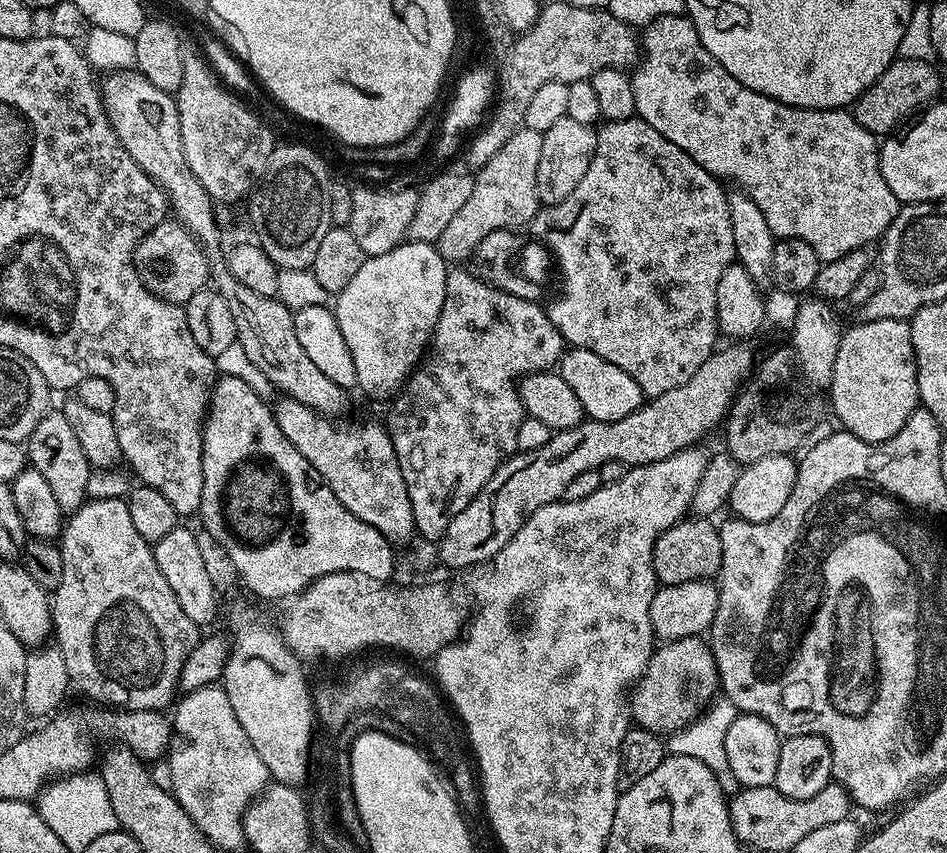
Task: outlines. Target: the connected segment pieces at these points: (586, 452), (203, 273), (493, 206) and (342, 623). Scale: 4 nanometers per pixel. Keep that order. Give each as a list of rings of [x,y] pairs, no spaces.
[[[736,342],[731,345],[733,348],[721,347],[719,350],[713,351],[710,358],[706,358],[706,362],[702,362],[702,366],[698,366],[698,370],[694,374],[694,378],[690,378],[690,382],[686,382],[682,386],[674,386],[674,390],[666,390],[666,394],[658,394],[651,397],[647,402],[640,405],[634,414],[626,414],[626,418],[618,418],[618,422],[598,422],[597,420],[589,420],[587,418],[580,421],[575,428],[567,428],[565,432],[558,432],[552,435],[550,442],[546,442],[546,446],[541,446],[538,450],[530,450],[529,452],[516,452],[508,457],[503,464],[498,466],[498,470],[490,478],[490,482],[486,482],[486,486],[482,486],[482,490],[474,498],[474,502],[470,502],[470,506],[466,506],[466,510],[462,510],[462,514],[455,516],[446,526],[446,534],[438,542],[438,560],[444,563],[448,568],[472,568],[475,564],[487,565],[504,549],[506,542],[510,542],[510,538],[514,538],[514,534],[518,534],[518,530],[530,518],[530,514],[534,514],[534,510],[538,510],[547,504],[553,504],[555,500],[561,499],[566,490],[566,486],[570,486],[570,482],[574,482],[574,478],[578,478],[578,474],[583,472],[595,472],[599,470],[606,462],[613,460],[614,462],[622,462],[626,466],[635,466],[638,464],[653,464],[654,462],[662,462],[666,458],[678,455],[682,450],[699,445],[700,439],[707,432],[712,432],[716,427],[725,423],[726,417],[732,407],[732,401],[736,399],[742,385],[751,377],[754,371],[754,359],[752,360],[752,352],[744,342]]]
[[[166,218],[161,224],[155,224],[140,239],[134,259],[136,271],[139,272],[149,292],[154,293],[159,300],[165,300],[171,304],[181,306],[187,304],[188,300],[203,290],[210,280],[209,253],[175,218]]]
[[[520,127],[504,143],[500,156],[483,164],[474,176],[474,190],[470,199],[462,205],[462,210],[450,218],[442,234],[434,241],[440,256],[445,262],[464,262],[464,259],[475,257],[476,248],[493,230],[499,228],[519,229],[519,224],[531,225],[542,205],[538,198],[536,179],[538,178],[538,158],[542,158],[543,132]]]
[[[331,572],[319,576],[303,592],[289,596],[279,605],[278,631],[288,643],[288,649],[302,662],[308,660],[344,660],[355,652],[367,648],[397,648],[412,656],[435,657],[448,644],[461,639],[466,624],[466,612],[444,584],[416,584],[413,588],[374,586],[366,574],[357,572]]]

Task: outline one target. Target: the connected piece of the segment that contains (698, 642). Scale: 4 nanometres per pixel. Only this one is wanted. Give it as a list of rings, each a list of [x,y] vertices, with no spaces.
[[[687,636],[681,640],[669,640],[661,643],[653,651],[646,670],[631,689],[633,692],[632,704],[630,700],[630,716],[639,727],[657,734],[680,732],[687,724],[692,724],[695,720],[700,719],[701,715],[712,707],[721,688],[716,659],[712,653],[711,643],[707,639],[700,636]]]

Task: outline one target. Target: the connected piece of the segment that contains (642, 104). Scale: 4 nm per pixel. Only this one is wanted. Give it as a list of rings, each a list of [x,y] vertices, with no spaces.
[[[687,15],[657,16],[651,24],[643,29],[643,32],[638,40],[642,55],[631,73],[636,116],[650,126],[654,126],[654,130],[658,130],[658,134],[662,134],[662,138],[674,142],[674,146],[678,146],[678,150],[686,150],[686,154],[690,154],[690,158],[694,158],[694,162],[701,164],[717,180],[721,182],[733,180],[736,183],[733,185],[739,191],[745,192],[754,202],[754,206],[758,206],[758,210],[762,210],[762,215],[766,217],[766,222],[776,237],[781,240],[798,238],[802,242],[807,242],[814,250],[814,254],[818,254],[821,262],[837,260],[850,254],[852,250],[875,245],[883,237],[884,231],[888,229],[890,222],[894,222],[902,205],[900,199],[890,190],[890,186],[886,186],[886,178],[882,178],[878,137],[870,130],[866,130],[866,126],[858,126],[851,111],[830,108],[795,108],[789,104],[778,102],[766,94],[758,94],[754,90],[750,90],[750,86],[742,86],[742,82],[738,82],[738,78],[734,78],[734,74],[730,74],[730,70],[726,70],[726,66],[722,66],[722,62],[718,62],[718,58],[714,58],[710,54],[710,50],[706,50],[706,46],[702,46],[702,38],[698,38],[698,30]]]

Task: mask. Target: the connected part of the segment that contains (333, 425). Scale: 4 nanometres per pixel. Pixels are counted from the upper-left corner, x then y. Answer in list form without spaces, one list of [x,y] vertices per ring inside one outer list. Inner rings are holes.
[[[289,396],[280,398],[274,404],[274,411],[276,425],[285,438],[306,462],[310,462],[310,466],[314,466],[350,514],[374,526],[374,530],[381,532],[393,545],[399,546],[408,535],[413,535],[416,523],[402,478],[402,466],[398,466],[394,442],[383,423],[343,428],[335,419],[315,412],[310,406],[302,406],[302,402]]]

